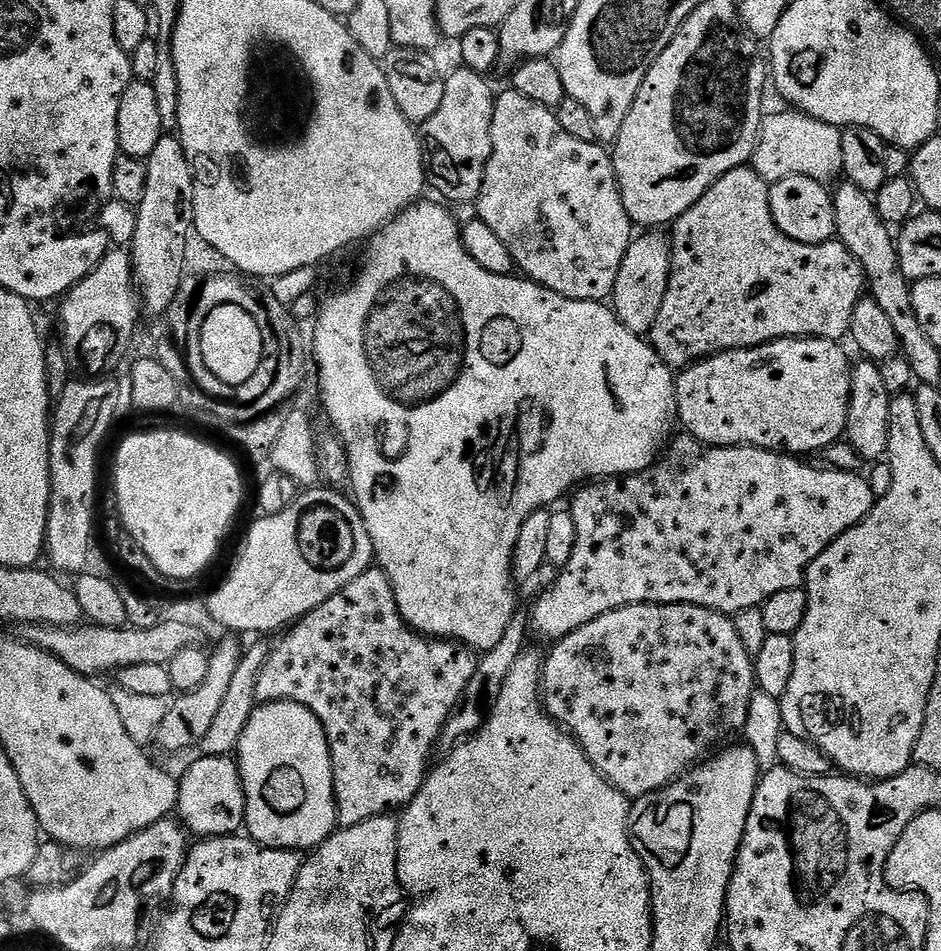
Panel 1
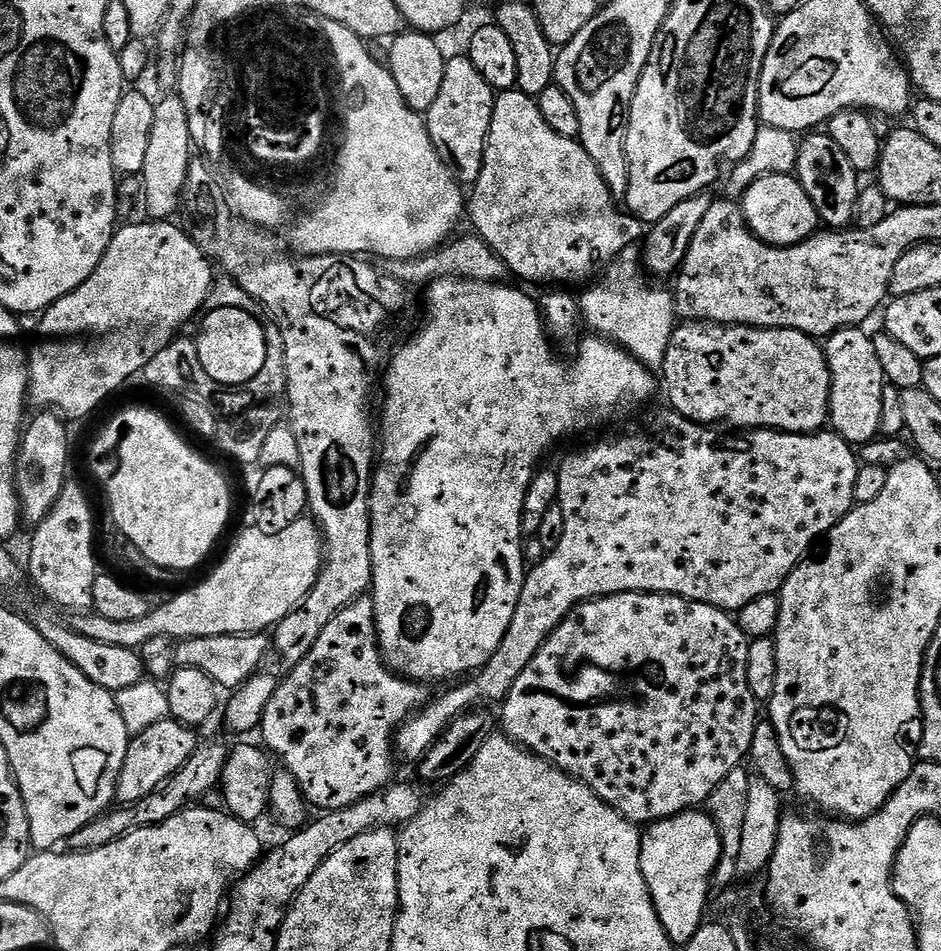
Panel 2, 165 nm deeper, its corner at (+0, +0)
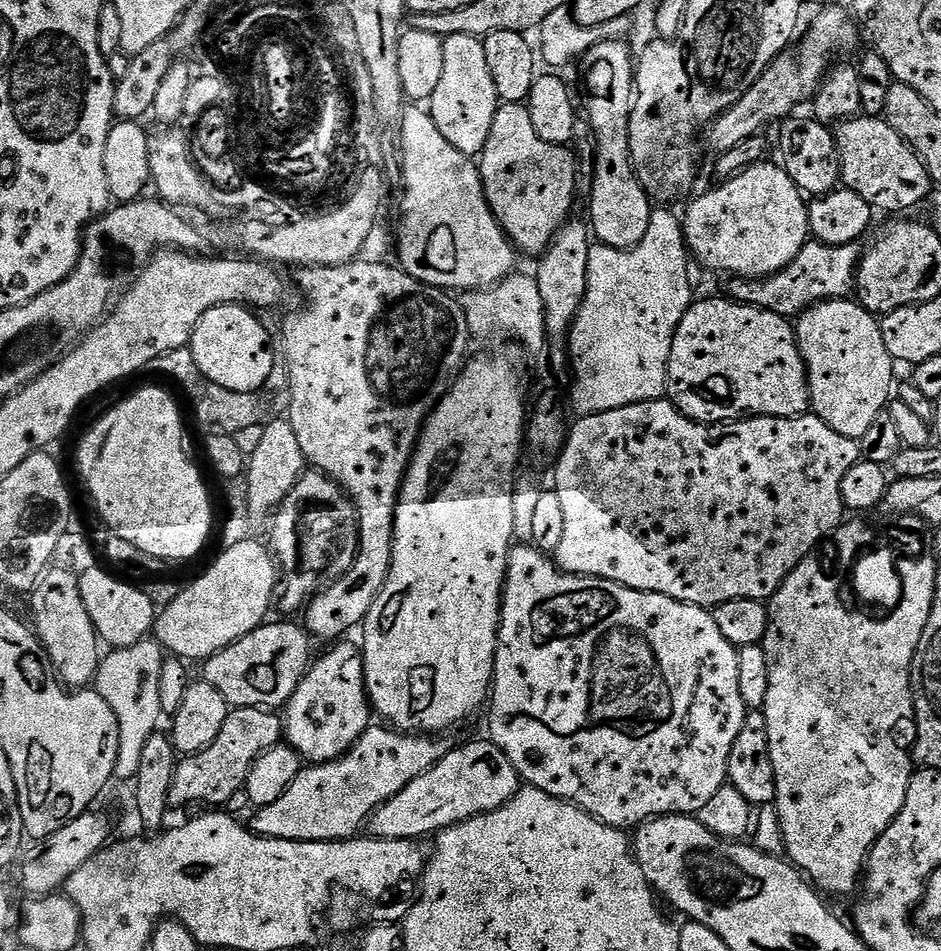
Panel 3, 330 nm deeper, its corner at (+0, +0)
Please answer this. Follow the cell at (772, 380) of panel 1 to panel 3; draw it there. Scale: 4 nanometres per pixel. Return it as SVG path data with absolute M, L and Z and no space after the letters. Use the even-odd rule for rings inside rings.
M731 298L697 299L686 310L670 350L668 391L677 410L701 424L731 422L750 416L802 416L809 411L808 371L796 341L793 321Z

